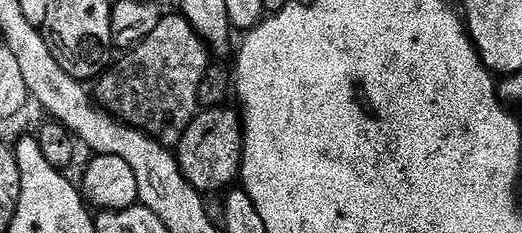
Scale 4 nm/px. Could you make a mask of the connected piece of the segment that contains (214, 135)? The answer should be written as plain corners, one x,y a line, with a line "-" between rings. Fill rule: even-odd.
205,107
189,121
175,144
175,156
179,171
199,191
213,189
220,181
229,181
238,176
241,159
242,138
239,136
239,113
236,108

